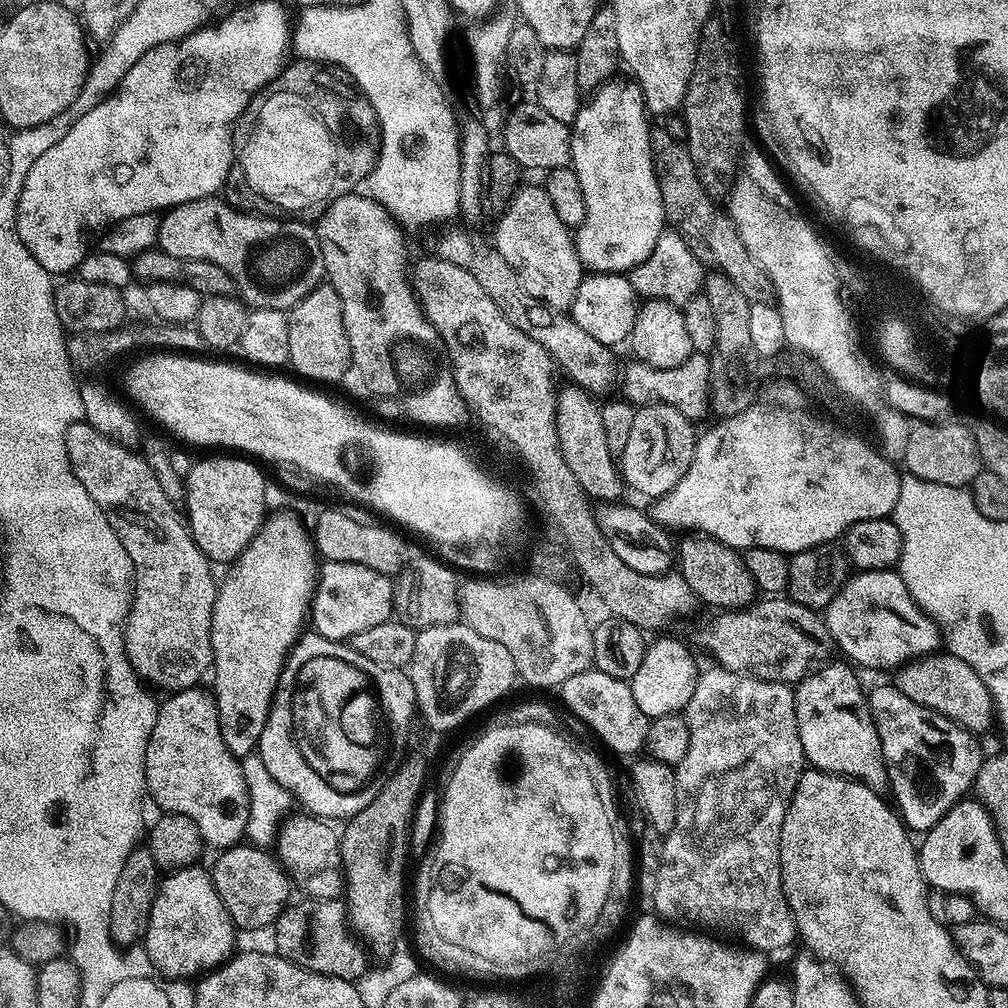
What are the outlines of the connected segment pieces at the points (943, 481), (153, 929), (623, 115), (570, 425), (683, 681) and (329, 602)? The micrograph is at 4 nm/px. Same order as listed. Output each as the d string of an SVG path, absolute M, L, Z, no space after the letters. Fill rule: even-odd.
M916 422L909 427L902 464L909 468L907 471L913 477L928 483L940 483L942 486L963 488L971 485L982 470L980 451L967 427L964 429L952 426L947 423Z
M200 867L169 871L152 897L148 929L143 934L142 943L147 963L161 977L196 978L207 974L229 959L237 947L238 929L232 923L222 898L218 898L211 871Z
M613 78L591 93L592 101L581 107L570 125L572 162L570 167L582 182L582 198L586 198L586 218L575 229L576 253L585 269L593 273L627 274L634 266L646 262L654 250L654 242L666 231L662 210L662 194L658 190L656 171L652 165L650 117L644 106L644 95L635 79Z
M579 386L568 388L566 392L559 393L556 408L556 429L560 438L560 449L566 458L566 466L570 466L574 478L578 478L578 486L582 486L589 501L619 501L621 499L619 496L626 492L626 485L624 477L620 475L617 457L607 446L600 408L585 389Z
M664 636L653 644L651 641L644 649L638 674L634 674L630 681L638 710L650 718L683 713L684 707L690 702L690 694L694 694L697 675L696 660L682 641L675 640L672 636Z
M324 560L319 565L316 590L312 593L310 624L316 627L318 635L328 640L351 641L354 634L362 634L362 630L370 630L370 626L393 619L393 591L393 581L378 574L378 570L354 562Z

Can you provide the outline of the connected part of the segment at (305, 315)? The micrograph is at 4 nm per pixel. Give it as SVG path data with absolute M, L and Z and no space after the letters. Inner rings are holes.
M321 284L306 294L287 313L289 326L289 358L287 363L297 372L297 377L308 382L321 380L328 384L340 380L352 364L350 342L346 338L346 326L342 322L342 302L331 284ZM308 379L308 380L307 380Z

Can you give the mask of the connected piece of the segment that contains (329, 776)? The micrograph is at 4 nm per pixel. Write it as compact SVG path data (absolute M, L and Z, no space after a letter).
M312 656L301 666L292 688L292 721L302 758L335 788L348 788L348 744L352 744L352 736L348 736L348 704L360 694L360 667L356 662L346 664L338 656Z

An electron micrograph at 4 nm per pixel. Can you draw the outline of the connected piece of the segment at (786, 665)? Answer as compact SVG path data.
M760 598L746 608L720 610L713 616L712 625L704 632L704 644L716 659L713 661L730 672L795 686L834 652L823 619L791 598Z

